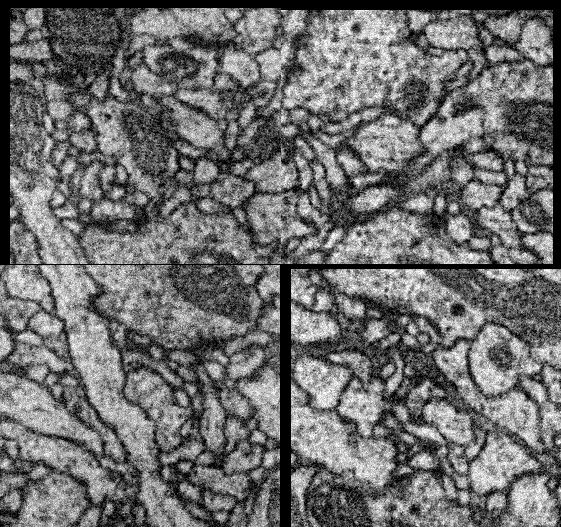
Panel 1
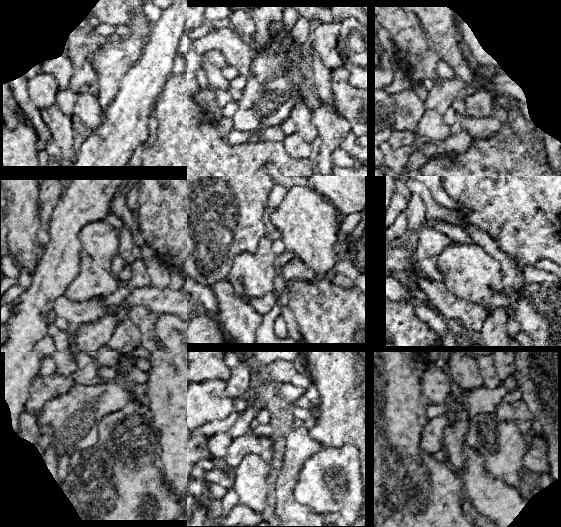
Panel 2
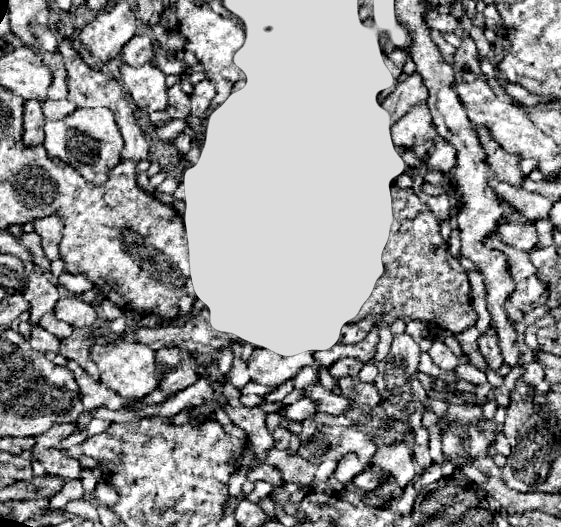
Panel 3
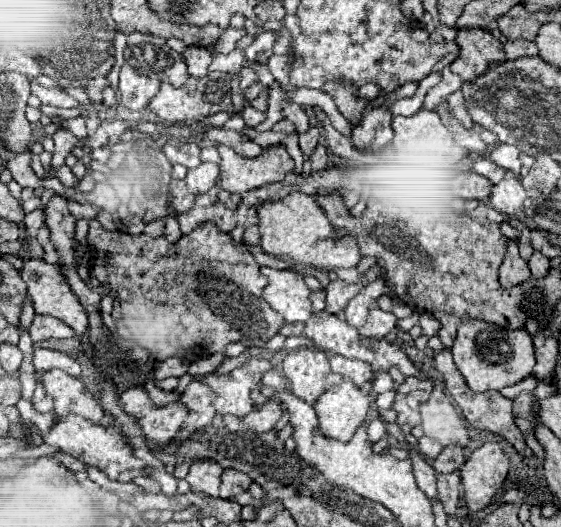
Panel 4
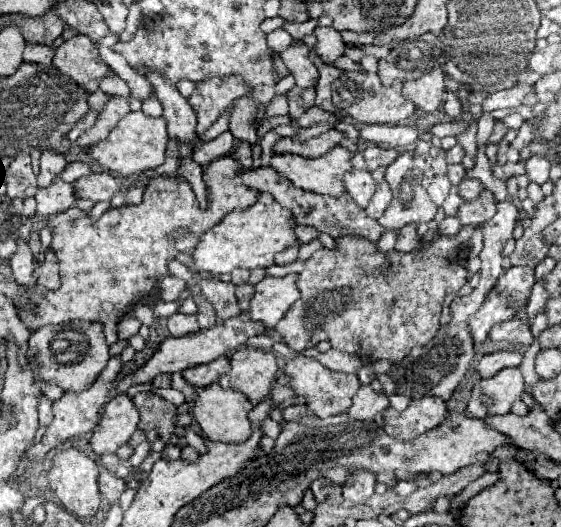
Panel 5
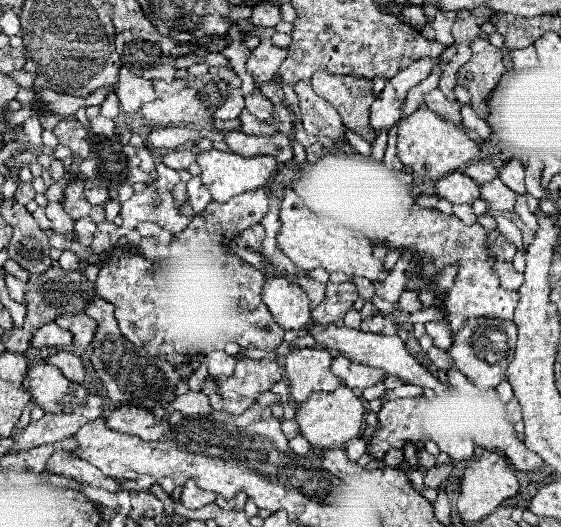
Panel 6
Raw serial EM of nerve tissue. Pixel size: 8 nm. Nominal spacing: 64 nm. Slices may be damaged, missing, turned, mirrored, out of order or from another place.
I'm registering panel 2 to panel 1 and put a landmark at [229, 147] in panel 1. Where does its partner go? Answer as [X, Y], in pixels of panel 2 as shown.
[330, 145]

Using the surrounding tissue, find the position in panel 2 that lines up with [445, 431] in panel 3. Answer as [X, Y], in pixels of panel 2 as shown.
[265, 35]

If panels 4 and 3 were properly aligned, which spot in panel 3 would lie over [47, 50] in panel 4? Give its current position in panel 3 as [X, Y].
[480, 509]

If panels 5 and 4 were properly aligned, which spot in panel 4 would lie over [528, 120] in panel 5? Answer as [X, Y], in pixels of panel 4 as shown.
[32, 120]

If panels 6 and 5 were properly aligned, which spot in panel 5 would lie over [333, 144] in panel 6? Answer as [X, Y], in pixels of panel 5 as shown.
[227, 144]

